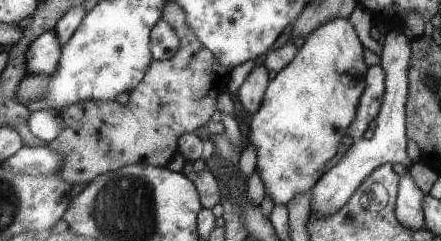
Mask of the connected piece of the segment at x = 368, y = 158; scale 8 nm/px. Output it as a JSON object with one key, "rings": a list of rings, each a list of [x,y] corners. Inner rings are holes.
{"rings":[[[394,27],[388,31],[381,46],[379,64],[385,72],[384,98],[381,100],[380,112],[376,116],[376,127],[370,140],[353,142],[341,156],[335,166],[322,173],[320,179],[309,190],[311,214],[316,217],[329,217],[350,198],[352,191],[378,165],[399,162],[405,167],[412,164],[406,152],[405,102],[407,99],[407,68],[410,62],[409,40],[401,29]]]}

